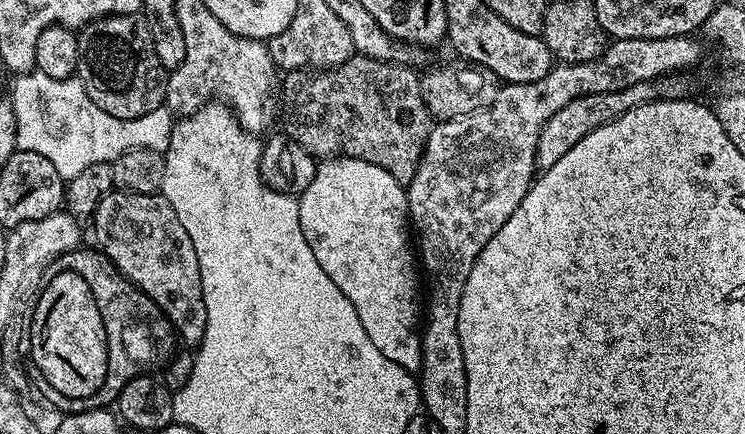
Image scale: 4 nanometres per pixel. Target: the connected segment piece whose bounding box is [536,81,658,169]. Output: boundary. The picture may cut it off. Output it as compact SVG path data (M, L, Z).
M653 81L635 83L634 86L626 87L622 91L591 92L588 95L580 95L574 101L568 102L566 106L555 112L549 118L539 132L538 146L536 147L536 163L543 169L558 162L558 158L566 154L567 150L586 136L590 130L613 121L622 113L637 108L654 99L657 99L658 92Z

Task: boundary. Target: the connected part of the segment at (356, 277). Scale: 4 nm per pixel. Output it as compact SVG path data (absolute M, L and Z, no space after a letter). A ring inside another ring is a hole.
M334 156L321 159L317 163L314 182L310 182L308 189L298 199L300 201L302 234L306 234L306 242L310 246L310 250L314 250L314 258L318 258L318 266L322 266L322 270L326 270L326 274L330 274L330 282L334 282L334 286L338 286L338 290L342 290L342 294L346 294L346 298L350 298L350 306L354 306L354 314L358 314L358 322L362 322L362 330L366 330L366 338L370 338L370 342L374 342L374 346L378 346L378 350L382 350L382 354L386 354L386 358L390 358L390 362L398 362L398 366L402 366L410 373L419 373L422 366L422 342L420 341L422 335L422 296L421 293L420 296L416 293L418 256L413 249L412 252L408 249L410 217L405 185L399 184L394 178L394 174L382 170L382 166L378 166L374 162L366 162L349 156Z

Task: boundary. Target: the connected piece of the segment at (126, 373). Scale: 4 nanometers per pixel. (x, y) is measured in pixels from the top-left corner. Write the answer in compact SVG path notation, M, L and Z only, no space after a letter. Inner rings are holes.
M81 246L73 248L71 252L64 252L48 263L46 270L42 270L40 279L41 285L45 285L59 272L77 272L82 282L90 286L90 294L94 294L94 302L98 302L98 314L102 314L102 326L106 330L108 343L106 378L93 396L70 398L53 395L51 397L53 406L61 408L61 413L64 414L85 412L91 408L108 408L111 400L112 403L119 401L120 391L126 386L126 382L155 373L157 371L155 368L163 369L178 348L176 330L168 320L168 315L141 288L137 288L127 276L122 275L103 252L92 248Z

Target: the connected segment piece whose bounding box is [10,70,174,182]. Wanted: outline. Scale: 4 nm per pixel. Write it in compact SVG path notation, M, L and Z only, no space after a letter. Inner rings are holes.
M35 70L15 77L12 84L12 96L10 103L16 119L16 147L22 152L42 154L42 158L48 159L58 170L58 174L65 182L73 180L77 174L82 174L86 166L95 164L111 164L122 154L126 154L132 148L145 148L155 152L167 152L170 146L170 134L174 117L167 106L161 106L158 110L150 110L150 114L142 114L133 120L126 118L114 118L114 114L106 114L102 106L98 106L90 98L90 94L84 88L84 83L79 78L59 80L49 78Z

